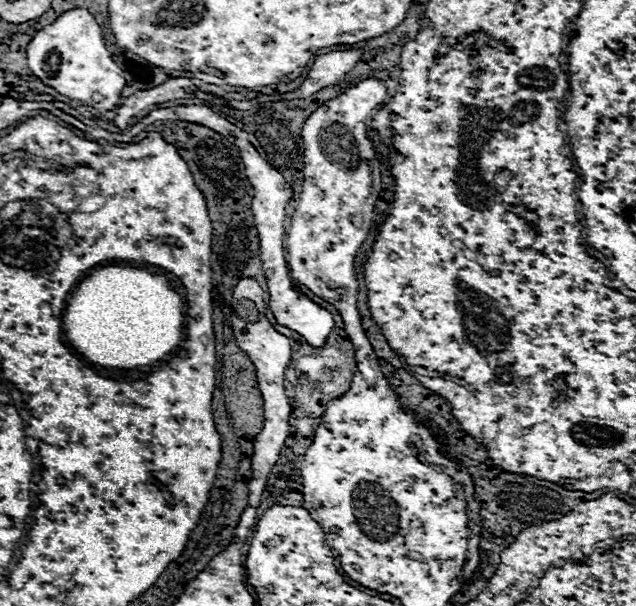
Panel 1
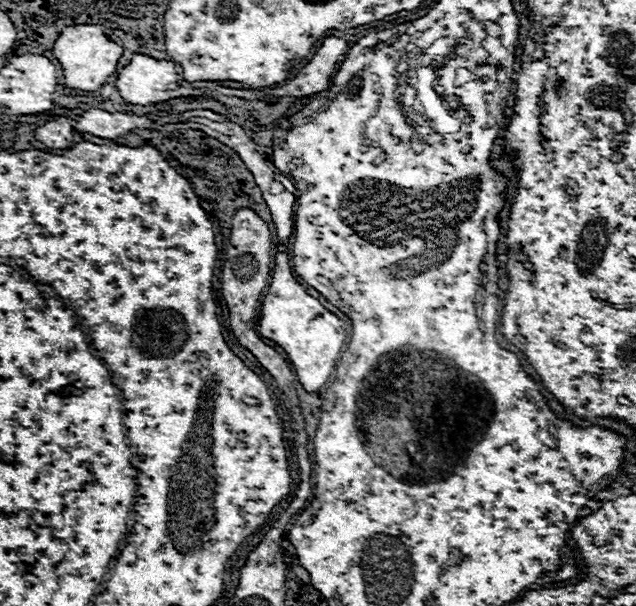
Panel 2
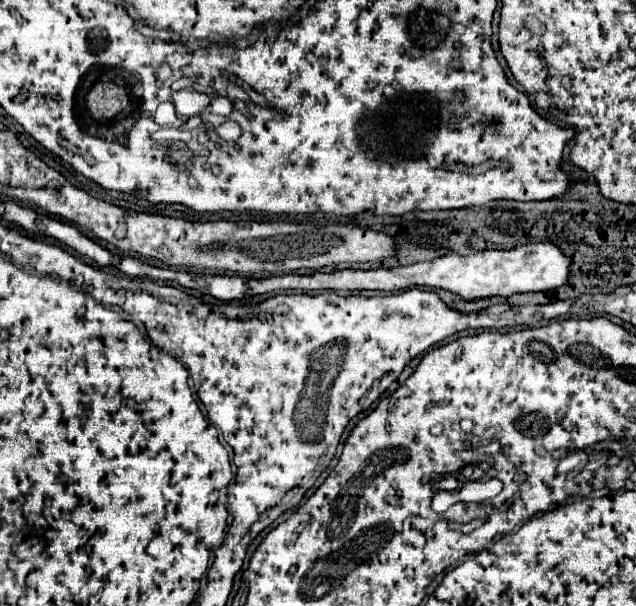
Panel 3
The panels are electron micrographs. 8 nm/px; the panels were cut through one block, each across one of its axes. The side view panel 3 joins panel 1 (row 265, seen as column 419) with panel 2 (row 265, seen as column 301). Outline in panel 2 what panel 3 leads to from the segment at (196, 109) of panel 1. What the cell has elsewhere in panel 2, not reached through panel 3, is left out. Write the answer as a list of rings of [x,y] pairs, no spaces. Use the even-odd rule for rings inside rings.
[[[286,254],[276,256],[276,266],[272,272],[272,282],[266,298],[262,300],[262,316],[258,332],[270,338],[288,354],[296,376],[306,392],[316,392],[330,378],[338,352],[346,340],[348,322],[342,322],[336,314],[326,310],[316,298],[312,298],[304,286],[300,286],[290,270],[290,260]]]

